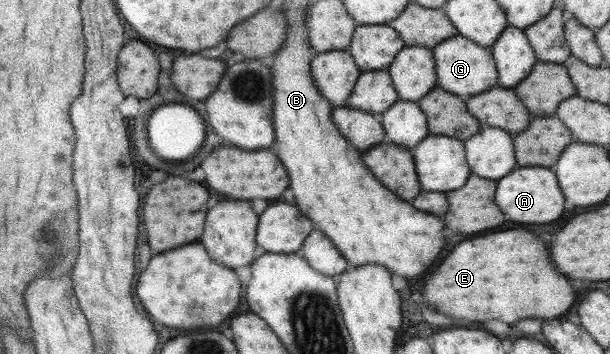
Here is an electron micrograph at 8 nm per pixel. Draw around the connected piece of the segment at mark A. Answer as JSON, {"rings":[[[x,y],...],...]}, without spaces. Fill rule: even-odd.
{"rings":[[[541,166],[515,168],[511,174],[499,178],[495,190],[495,204],[503,214],[509,216],[509,220],[521,224],[545,224],[557,220],[563,214],[563,194],[557,186],[555,174]]]}

